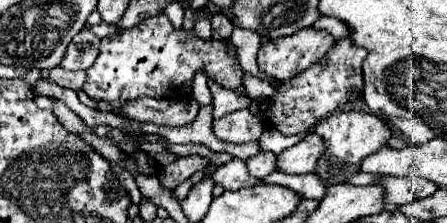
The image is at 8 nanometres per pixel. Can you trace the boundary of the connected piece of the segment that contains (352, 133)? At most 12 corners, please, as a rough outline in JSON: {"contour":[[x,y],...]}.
{"contour":[[337,111],[315,133],[325,155],[313,175],[325,187],[357,175],[387,147],[391,129],[377,115]]}

